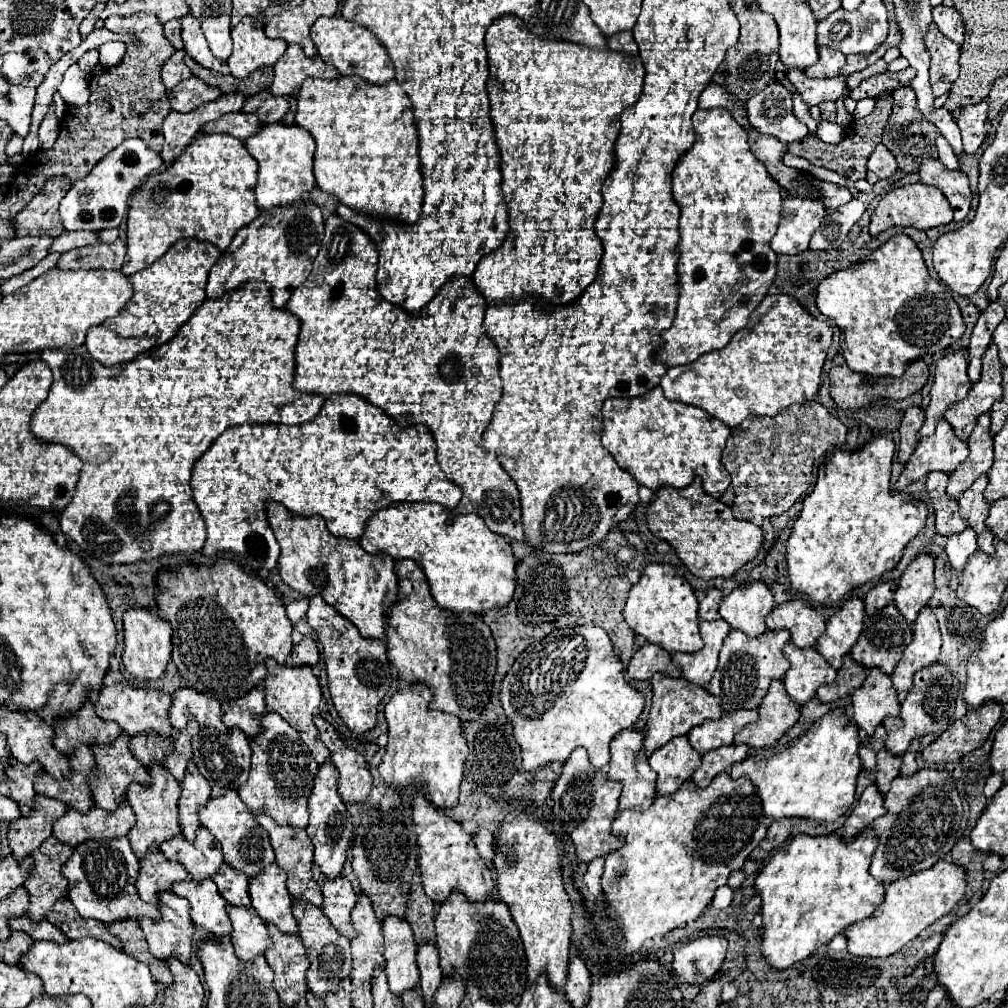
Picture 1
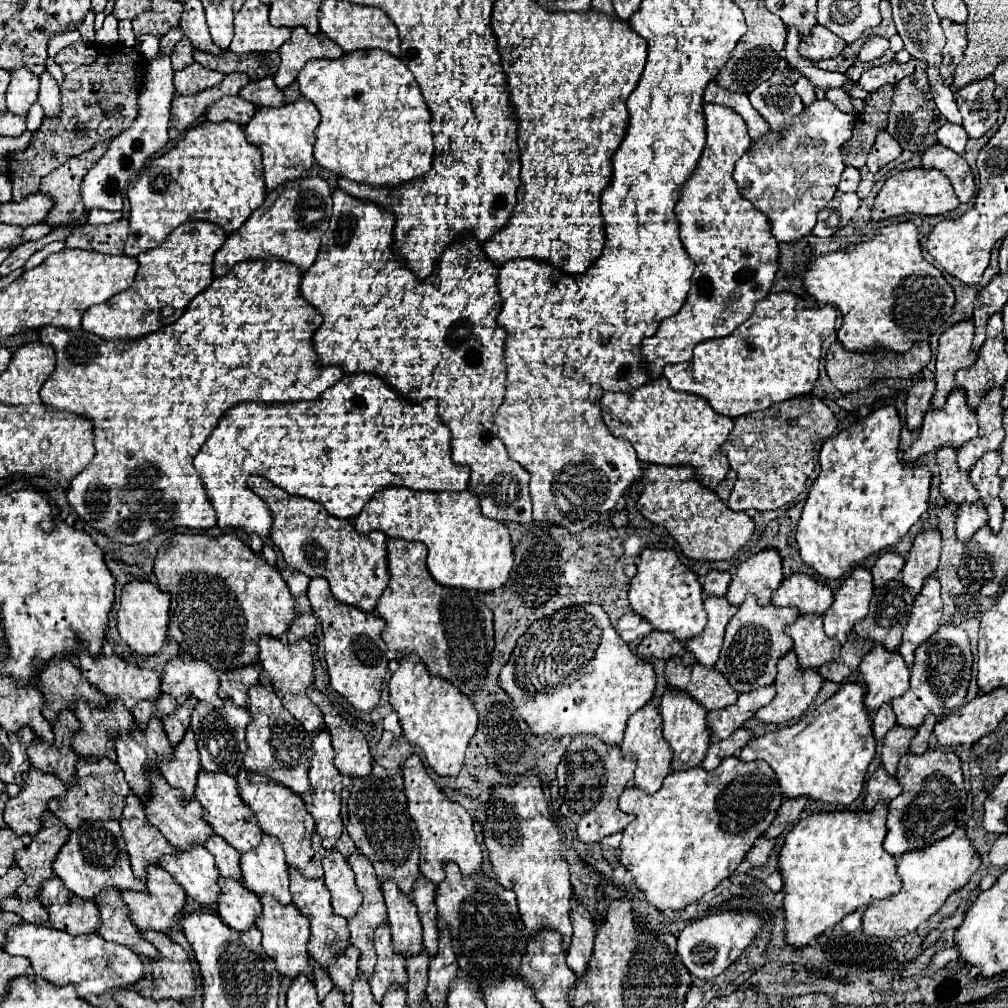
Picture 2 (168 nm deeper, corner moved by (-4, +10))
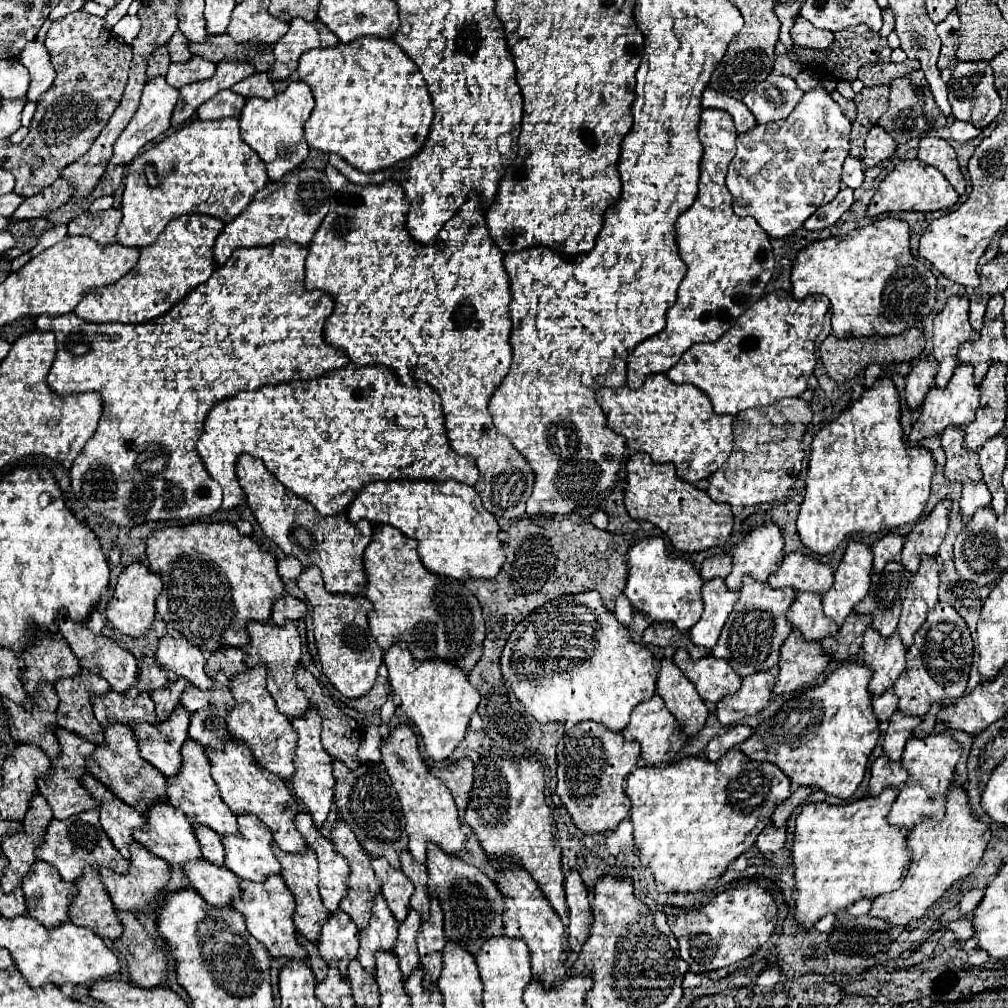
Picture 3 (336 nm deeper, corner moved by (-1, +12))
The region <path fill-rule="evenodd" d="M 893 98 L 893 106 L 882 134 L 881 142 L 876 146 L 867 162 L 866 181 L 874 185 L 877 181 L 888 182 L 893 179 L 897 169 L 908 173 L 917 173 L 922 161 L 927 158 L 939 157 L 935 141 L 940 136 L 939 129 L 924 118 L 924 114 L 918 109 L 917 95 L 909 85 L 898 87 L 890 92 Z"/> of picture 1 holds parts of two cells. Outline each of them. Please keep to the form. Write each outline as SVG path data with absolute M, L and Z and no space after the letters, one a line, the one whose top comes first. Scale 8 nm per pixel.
M909 85L898 87L890 92L893 98L893 106L882 134L881 142L892 156L896 158L897 167L908 173L917 173L922 161L927 158L939 157L935 141L940 136L939 129L924 118L924 114L918 109L917 95Z
M880 142L867 162L866 181L870 185L874 185L877 181L884 180L888 182L893 179L894 173L897 172L896 158L892 156L890 150Z

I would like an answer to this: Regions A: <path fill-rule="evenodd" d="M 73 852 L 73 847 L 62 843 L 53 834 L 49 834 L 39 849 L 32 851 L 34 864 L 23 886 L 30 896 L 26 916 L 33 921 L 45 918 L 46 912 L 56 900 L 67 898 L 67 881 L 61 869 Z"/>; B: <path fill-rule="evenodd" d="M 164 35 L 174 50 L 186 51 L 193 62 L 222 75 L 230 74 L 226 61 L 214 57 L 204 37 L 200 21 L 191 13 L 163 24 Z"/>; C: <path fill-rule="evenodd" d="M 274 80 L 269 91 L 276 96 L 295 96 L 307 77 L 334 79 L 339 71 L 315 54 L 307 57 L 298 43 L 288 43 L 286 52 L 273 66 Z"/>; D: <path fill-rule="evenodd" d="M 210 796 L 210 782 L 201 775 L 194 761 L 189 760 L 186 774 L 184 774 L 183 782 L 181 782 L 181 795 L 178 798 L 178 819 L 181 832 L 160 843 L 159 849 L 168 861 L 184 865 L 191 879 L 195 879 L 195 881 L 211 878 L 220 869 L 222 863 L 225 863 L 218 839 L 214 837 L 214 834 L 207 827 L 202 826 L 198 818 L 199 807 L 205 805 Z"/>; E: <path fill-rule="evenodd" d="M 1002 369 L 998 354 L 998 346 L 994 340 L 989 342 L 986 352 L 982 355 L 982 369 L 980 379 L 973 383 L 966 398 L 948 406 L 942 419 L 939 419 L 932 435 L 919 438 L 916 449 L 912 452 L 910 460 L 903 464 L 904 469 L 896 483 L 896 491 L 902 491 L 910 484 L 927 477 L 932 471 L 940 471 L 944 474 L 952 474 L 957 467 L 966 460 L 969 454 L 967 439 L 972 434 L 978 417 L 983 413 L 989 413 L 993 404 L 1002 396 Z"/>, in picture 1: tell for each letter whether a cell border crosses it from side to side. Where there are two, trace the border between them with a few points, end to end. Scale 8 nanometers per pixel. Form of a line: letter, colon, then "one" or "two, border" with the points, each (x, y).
A: one
B: two, border (180, 19), (180, 36), (183, 49)
C: one
D: two, border (200, 823), (192, 840), (188, 840), (181, 831)
E: two, border (943, 418), (956, 435), (966, 440)

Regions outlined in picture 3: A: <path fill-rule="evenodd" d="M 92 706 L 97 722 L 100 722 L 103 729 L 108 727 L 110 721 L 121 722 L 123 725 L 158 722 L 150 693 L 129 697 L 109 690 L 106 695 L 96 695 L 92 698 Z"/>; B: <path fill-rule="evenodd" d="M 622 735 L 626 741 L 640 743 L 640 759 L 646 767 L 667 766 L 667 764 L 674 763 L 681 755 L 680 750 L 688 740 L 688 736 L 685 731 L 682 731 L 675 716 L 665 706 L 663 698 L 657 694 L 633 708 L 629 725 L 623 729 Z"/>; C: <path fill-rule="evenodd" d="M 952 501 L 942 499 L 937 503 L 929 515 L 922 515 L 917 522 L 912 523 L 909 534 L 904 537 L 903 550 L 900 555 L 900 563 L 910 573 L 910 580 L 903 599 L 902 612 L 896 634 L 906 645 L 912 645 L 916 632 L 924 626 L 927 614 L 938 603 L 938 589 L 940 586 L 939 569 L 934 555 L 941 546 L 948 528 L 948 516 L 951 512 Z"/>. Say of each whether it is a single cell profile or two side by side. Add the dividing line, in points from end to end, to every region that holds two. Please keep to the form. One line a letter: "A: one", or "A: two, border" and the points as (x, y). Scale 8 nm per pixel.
A: one
B: one
C: two, border (933, 556), (923, 555), (916, 570), (911, 575)

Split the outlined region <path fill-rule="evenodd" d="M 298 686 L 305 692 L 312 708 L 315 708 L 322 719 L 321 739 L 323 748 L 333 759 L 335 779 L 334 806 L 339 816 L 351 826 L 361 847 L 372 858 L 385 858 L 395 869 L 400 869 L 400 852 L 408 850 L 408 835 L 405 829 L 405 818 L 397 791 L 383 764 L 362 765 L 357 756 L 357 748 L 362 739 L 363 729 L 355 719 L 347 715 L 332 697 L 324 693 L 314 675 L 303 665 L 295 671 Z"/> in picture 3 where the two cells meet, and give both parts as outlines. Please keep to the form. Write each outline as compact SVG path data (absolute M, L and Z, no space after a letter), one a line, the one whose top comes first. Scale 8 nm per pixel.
M301 664L298 665L295 671L295 679L300 689L305 692L305 696L309 699L310 704L312 704L312 708L315 708L321 716L321 739L325 751L327 751L332 759L339 759L339 761L342 761L349 769L353 770L359 767L360 761L357 756L357 748L362 739L363 729L358 726L355 719L352 719L350 715L347 715L340 709L340 706L333 701L332 697L324 693L317 678Z
M333 759L335 779L334 806L339 816L351 826L361 847L372 858L385 858L395 869L400 869L400 852L408 850L405 818L397 791L383 764L362 765L349 769L339 759Z

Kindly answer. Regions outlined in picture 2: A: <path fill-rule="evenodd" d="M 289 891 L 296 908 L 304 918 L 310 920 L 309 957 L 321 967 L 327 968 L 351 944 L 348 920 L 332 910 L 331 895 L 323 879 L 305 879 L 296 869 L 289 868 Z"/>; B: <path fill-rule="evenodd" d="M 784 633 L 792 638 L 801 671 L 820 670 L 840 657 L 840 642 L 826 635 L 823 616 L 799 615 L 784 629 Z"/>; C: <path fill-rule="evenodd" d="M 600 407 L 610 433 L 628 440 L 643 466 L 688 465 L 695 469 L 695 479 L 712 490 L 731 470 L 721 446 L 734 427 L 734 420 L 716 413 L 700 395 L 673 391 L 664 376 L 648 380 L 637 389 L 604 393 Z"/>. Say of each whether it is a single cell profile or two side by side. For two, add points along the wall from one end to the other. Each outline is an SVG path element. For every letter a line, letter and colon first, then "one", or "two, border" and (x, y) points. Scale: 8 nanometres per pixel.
A: one
B: one
C: one

